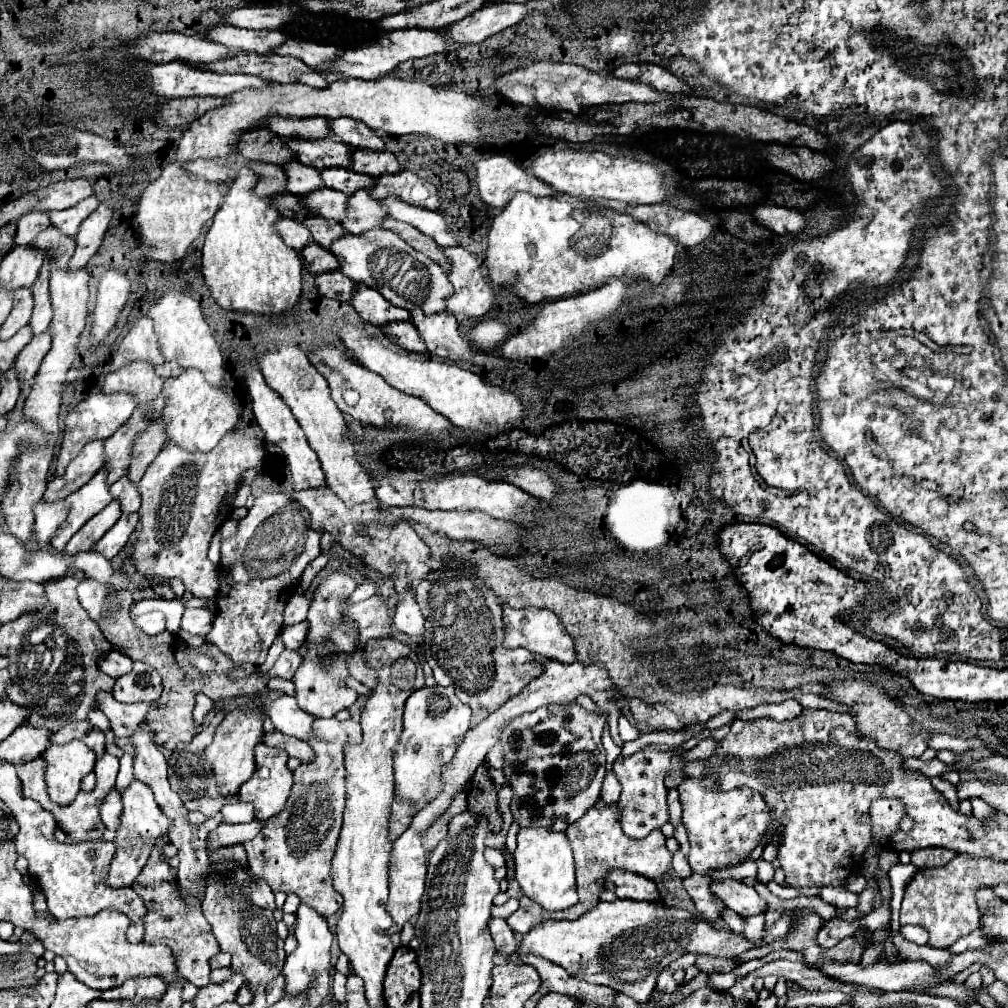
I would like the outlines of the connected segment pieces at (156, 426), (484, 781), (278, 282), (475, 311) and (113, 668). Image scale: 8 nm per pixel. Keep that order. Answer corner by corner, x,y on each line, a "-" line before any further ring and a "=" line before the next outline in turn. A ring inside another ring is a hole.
156,420
152,426
148,426
148,430
144,430
142,434
136,436
134,448
132,448
132,460
130,460
130,468
128,468
130,482
136,484
144,476
146,468
152,464
152,460
164,448
164,442
166,442
166,434
164,434
162,420
=
480,766
476,770
476,774
472,776
472,790
470,790
470,798
468,798
468,808
470,808
470,812
474,812
474,816
484,816
484,814
488,816
488,822
492,824
490,826
492,834
498,834
502,830
496,788
494,788
494,782
490,780
484,766
=
242,168
228,188
224,204
216,212
214,224
206,234
202,274
212,298
222,310
282,318
286,310
296,306
302,294
300,256
274,234
278,212
270,202
252,192
254,184
256,174
=
444,248
444,254
446,258
450,260
450,270
446,272
448,274
448,280
454,284
454,294
446,298
446,310
454,316
466,316
466,318
482,318
490,306
494,304
494,290
490,288
490,280
488,280
488,274
486,274
486,268
482,268
482,264
478,266
478,258
462,248
=
110,650
110,652
106,652
106,654
102,654
102,656
98,658
98,668
100,668
104,674
112,676
112,678
120,678
122,674
128,674
132,664
134,664
134,662
132,662
130,658
126,658
126,654
122,654
122,652
118,652
118,650

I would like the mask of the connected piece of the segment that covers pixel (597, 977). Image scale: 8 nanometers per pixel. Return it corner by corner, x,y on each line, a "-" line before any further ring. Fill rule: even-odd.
616,900
600,902
594,910
586,912
578,920
550,920
542,922
528,934
522,936
520,956
536,954
550,962
560,964
570,976
586,980
590,984
610,986
610,976
624,984
624,994
634,996
634,1000
643,1007
648,1004
652,990
656,986
658,974
676,958
686,952
712,954
720,958
734,958
750,948
766,946
776,940
786,938
796,928
796,916
784,912
770,930
764,932
764,938
758,942
748,940
746,936
734,936
732,932
716,930
710,922
682,908
672,908
658,902
634,902
634,900

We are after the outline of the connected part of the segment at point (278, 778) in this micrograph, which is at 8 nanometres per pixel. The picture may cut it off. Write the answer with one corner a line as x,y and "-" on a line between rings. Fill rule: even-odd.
266,744
256,746
256,772
238,790
238,798
254,806
256,820
272,818
284,808
292,788
292,772
286,762
288,754
284,750

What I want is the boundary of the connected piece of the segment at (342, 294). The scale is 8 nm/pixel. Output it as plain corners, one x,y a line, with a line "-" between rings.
334,270
334,272
324,272
316,276
316,288
322,296
332,298
332,300
342,300
348,302
354,294
356,282
346,278
342,272

